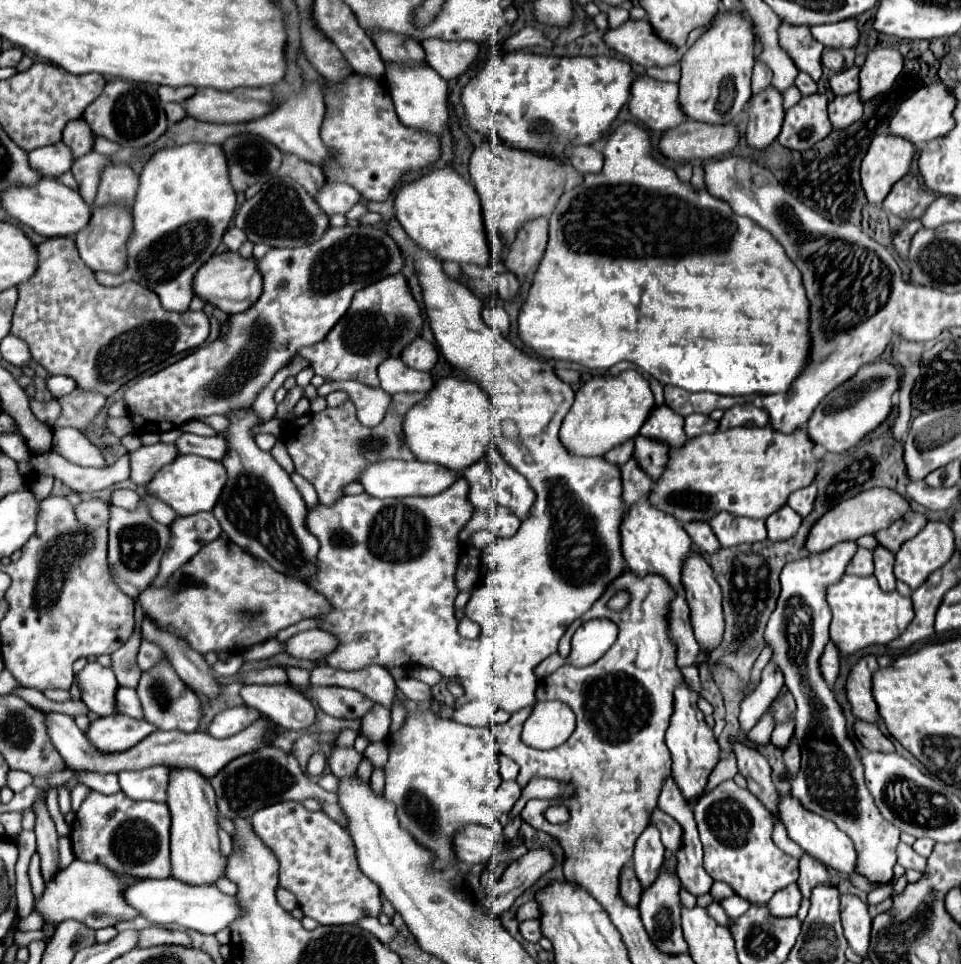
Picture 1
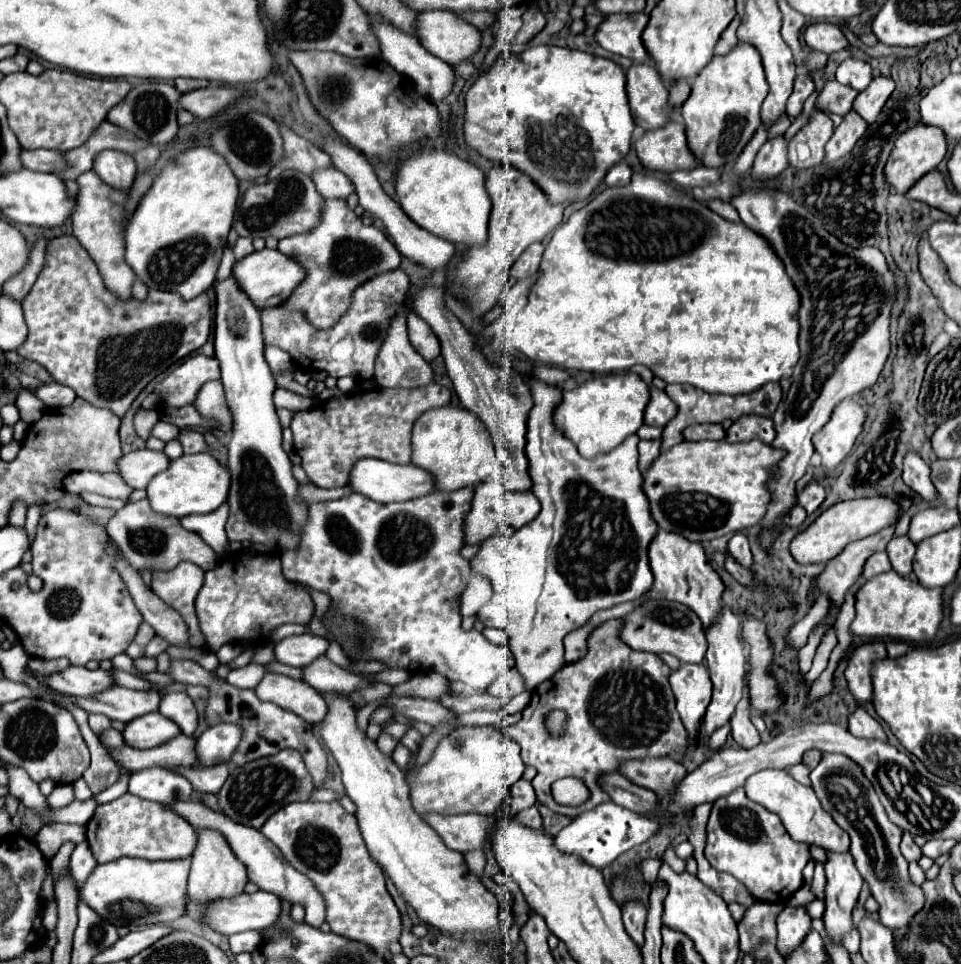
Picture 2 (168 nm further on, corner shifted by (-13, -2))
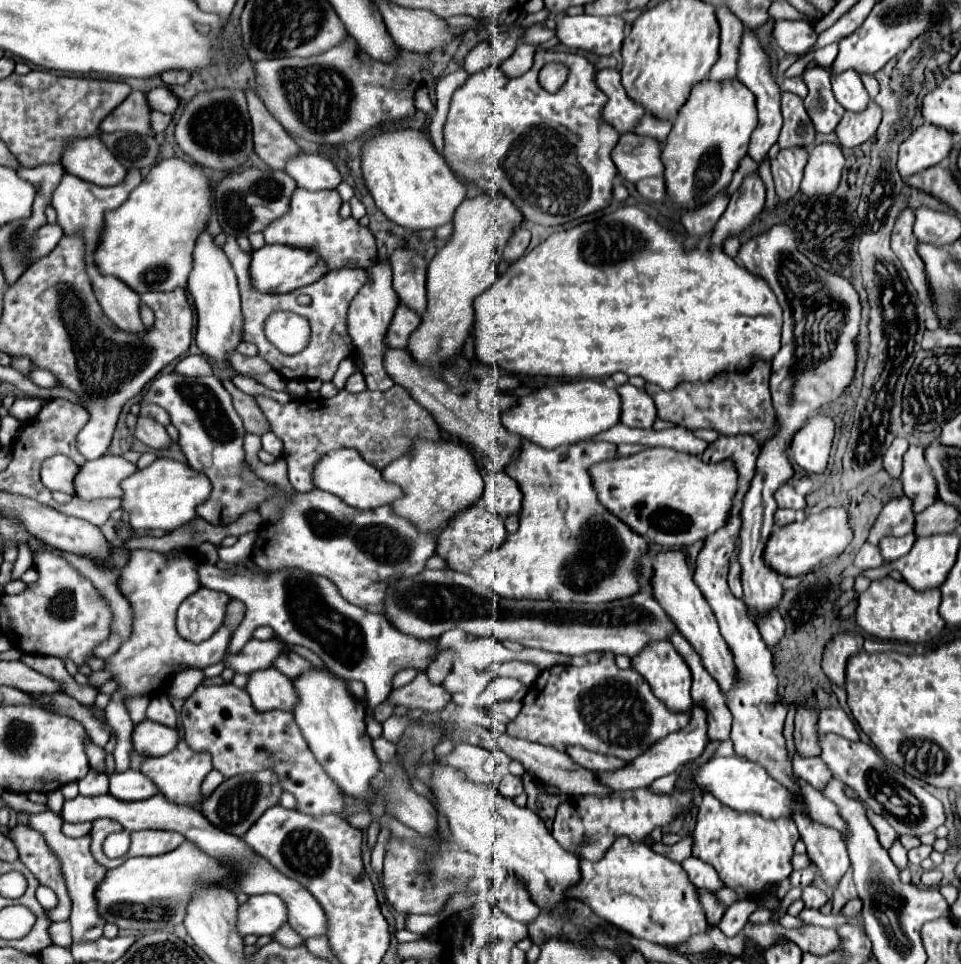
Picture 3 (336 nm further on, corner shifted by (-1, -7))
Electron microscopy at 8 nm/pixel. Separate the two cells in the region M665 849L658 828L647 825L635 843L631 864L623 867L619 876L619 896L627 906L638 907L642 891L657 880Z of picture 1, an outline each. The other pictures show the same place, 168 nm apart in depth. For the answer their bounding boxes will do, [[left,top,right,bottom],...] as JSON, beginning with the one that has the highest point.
[[630,825,665,891],[619,866,641,907]]

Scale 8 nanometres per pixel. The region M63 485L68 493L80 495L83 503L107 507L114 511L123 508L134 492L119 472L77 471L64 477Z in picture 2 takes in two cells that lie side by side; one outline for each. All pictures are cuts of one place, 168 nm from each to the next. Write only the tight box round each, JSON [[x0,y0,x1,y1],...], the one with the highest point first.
[[64,471,134,503],[80,491,125,511]]

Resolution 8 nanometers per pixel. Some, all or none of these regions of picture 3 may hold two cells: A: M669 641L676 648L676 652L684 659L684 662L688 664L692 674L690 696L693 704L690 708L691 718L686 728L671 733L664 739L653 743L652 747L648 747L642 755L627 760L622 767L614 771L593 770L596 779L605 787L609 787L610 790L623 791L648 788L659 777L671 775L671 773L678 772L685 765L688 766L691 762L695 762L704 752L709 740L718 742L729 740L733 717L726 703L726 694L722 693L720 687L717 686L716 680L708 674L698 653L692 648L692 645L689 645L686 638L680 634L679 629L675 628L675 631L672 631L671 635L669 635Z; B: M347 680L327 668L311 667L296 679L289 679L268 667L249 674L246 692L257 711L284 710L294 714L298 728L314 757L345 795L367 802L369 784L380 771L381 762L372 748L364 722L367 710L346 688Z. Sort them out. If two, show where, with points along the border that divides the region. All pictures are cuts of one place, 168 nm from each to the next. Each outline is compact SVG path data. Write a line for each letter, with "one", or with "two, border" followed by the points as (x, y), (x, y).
A: two, border (693, 704), (699, 704), (704, 712), (707, 723), (706, 734), (709, 739)
B: two, border (292, 680), (291, 683), (295, 690), (296, 701), (291, 712)

